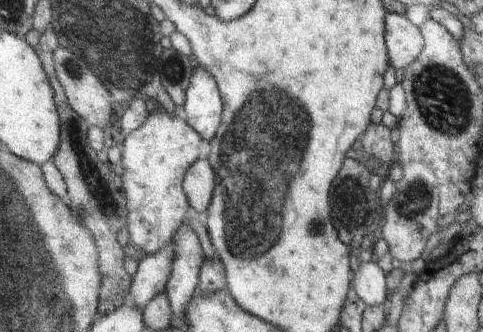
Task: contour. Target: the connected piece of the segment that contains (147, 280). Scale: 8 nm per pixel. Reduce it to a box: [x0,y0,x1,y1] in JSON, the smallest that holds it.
[128,242,174,314]

